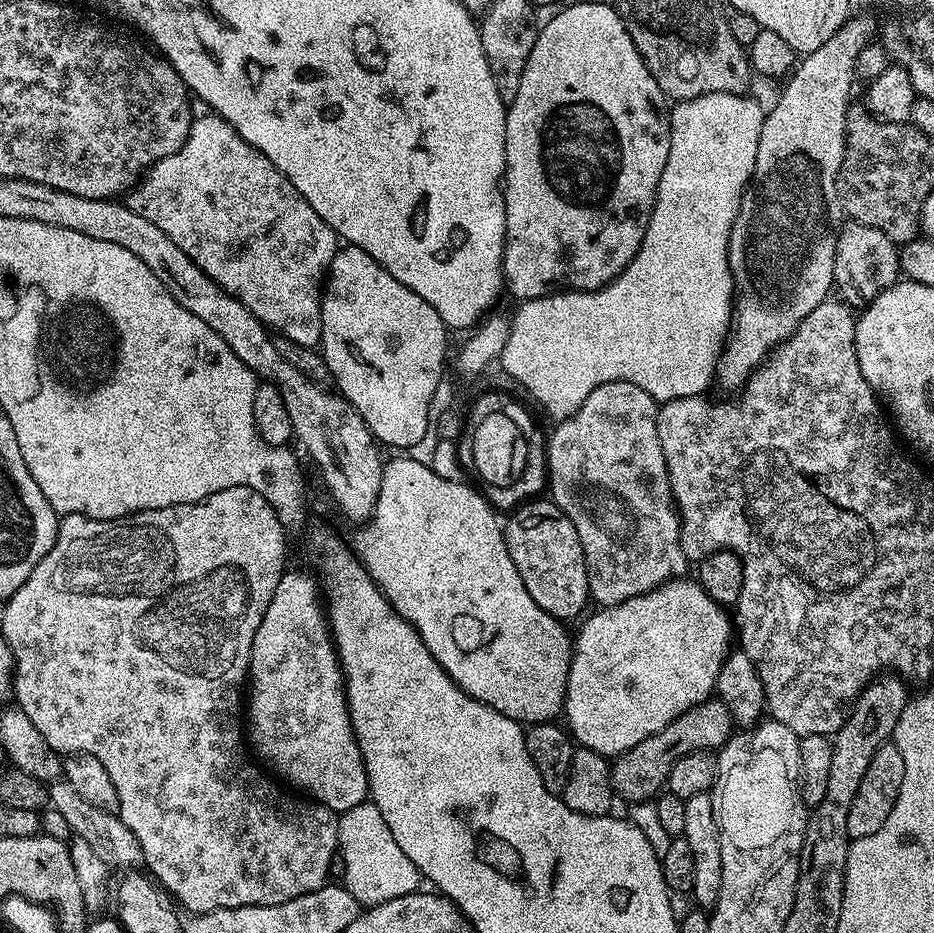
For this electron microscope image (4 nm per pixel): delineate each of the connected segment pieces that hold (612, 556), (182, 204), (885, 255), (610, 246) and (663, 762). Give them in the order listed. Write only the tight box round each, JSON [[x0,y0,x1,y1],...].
[[546,380,689,608],[126,114,338,348],[834,222,900,306],[502,2,672,302],[611,698,734,802]]

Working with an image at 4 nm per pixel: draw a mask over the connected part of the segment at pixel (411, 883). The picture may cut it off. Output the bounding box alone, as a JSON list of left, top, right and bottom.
[338,802,421,906]

